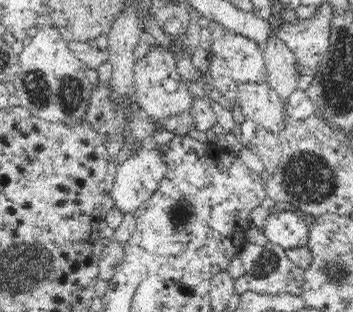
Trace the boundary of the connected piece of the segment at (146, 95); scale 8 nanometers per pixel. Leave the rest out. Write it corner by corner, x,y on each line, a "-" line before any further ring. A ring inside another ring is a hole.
160,46
153,48
147,56
136,60
134,67
134,95
139,105
142,114
149,116
151,119
161,119
175,117
191,111
195,99
188,91
185,82
181,80
181,76
177,71
177,63
175,59
178,57
177,53
165,51
-
172,79
176,81
179,86
173,92
168,92
164,88
164,81

